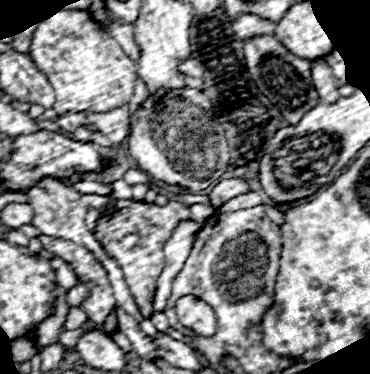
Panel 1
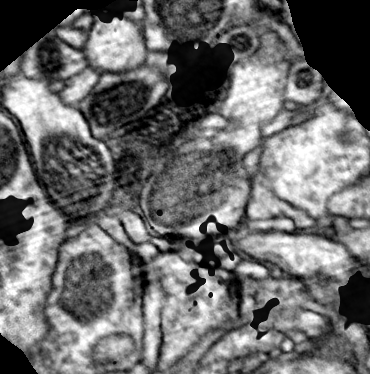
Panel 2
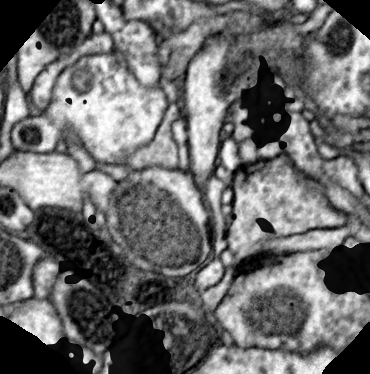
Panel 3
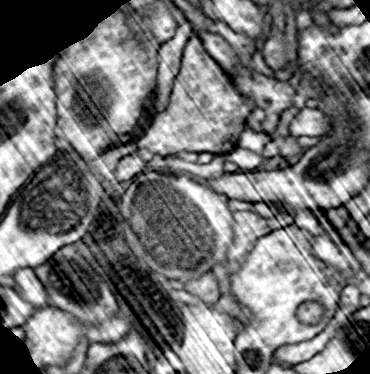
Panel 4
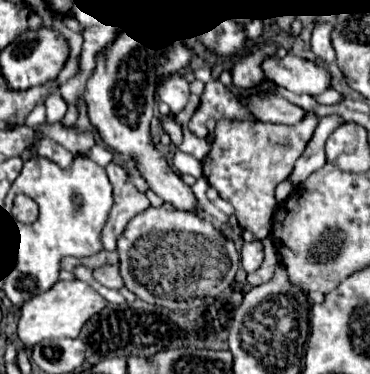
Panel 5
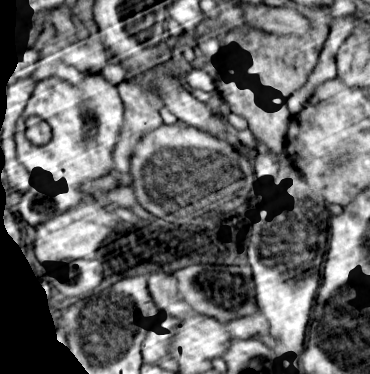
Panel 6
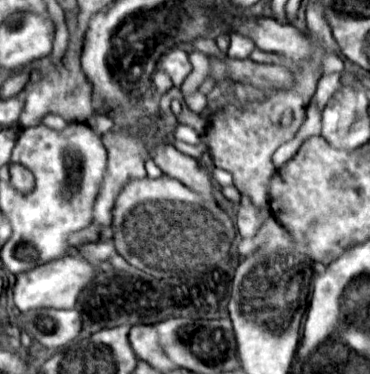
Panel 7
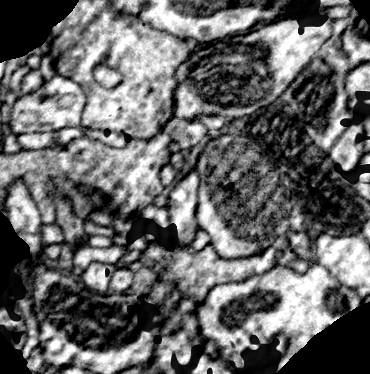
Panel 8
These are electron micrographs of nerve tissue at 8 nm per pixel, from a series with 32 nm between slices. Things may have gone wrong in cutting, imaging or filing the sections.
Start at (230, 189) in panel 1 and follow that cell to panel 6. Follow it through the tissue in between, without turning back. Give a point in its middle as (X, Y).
(267, 165)

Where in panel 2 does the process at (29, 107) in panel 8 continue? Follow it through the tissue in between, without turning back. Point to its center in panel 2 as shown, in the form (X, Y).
(137, 373)

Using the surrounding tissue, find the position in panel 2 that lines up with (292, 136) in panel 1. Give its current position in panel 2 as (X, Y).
(91, 148)

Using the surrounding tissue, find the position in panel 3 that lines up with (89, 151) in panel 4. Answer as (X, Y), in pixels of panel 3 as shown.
(225, 312)

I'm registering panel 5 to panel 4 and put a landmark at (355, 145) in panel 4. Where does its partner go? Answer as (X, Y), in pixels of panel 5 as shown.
(127, 69)

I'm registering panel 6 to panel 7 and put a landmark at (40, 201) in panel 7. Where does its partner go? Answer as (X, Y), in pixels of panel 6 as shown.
(56, 152)

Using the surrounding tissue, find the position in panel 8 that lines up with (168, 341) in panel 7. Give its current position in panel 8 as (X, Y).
(335, 134)

